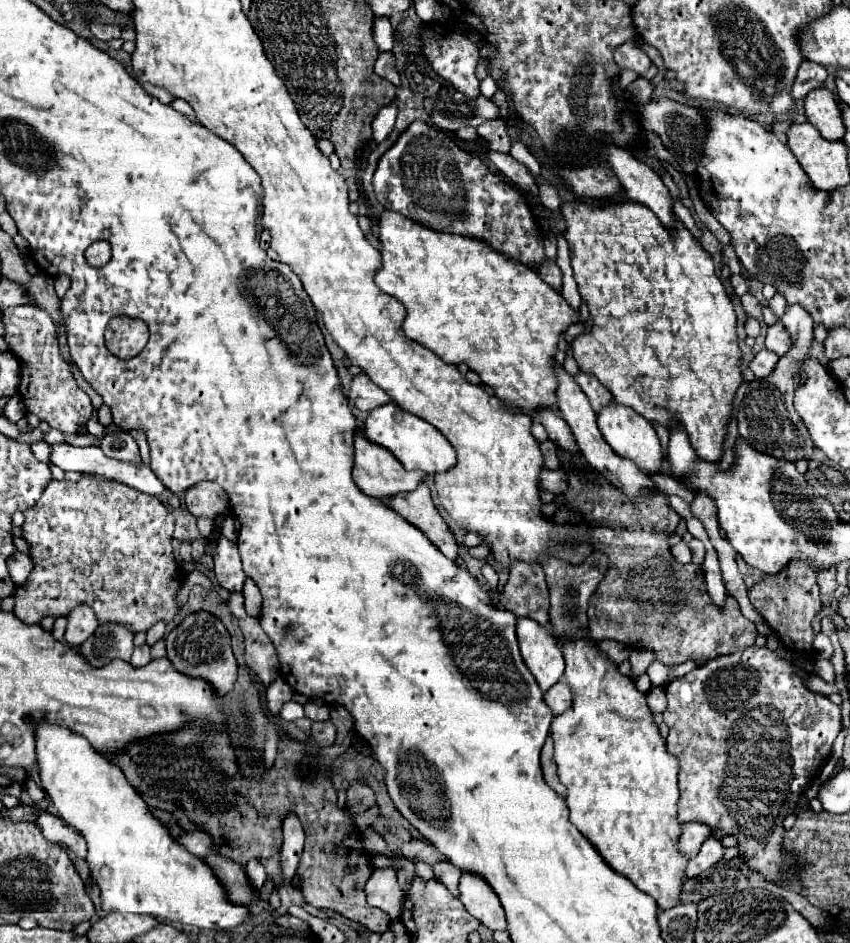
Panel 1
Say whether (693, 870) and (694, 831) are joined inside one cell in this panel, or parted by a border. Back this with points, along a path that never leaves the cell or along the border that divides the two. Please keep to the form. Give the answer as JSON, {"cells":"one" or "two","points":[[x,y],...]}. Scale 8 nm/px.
{"cells":"two","points":[[689,859],[695,858],[695,856],[699,854],[699,850],[701,849],[701,846],[704,844],[704,841],[707,841],[710,837],[712,837]]}

